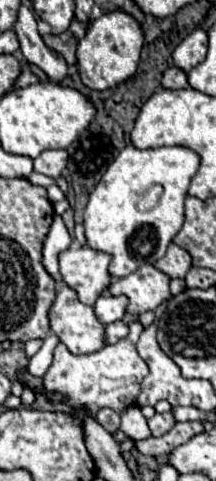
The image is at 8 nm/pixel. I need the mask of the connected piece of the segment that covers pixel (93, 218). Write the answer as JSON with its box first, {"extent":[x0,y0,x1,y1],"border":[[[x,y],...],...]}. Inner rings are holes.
{"extent":[84,144,200,278],"border":[[[128,144],[108,166],[102,180],[90,192],[84,210],[86,246],[112,256],[110,276],[124,278],[142,264],[154,264],[166,254],[168,244],[184,224],[184,198],[200,158],[184,146],[158,146],[138,150]],[[150,186],[162,186],[162,196],[154,206],[144,206],[142,198]]]}

